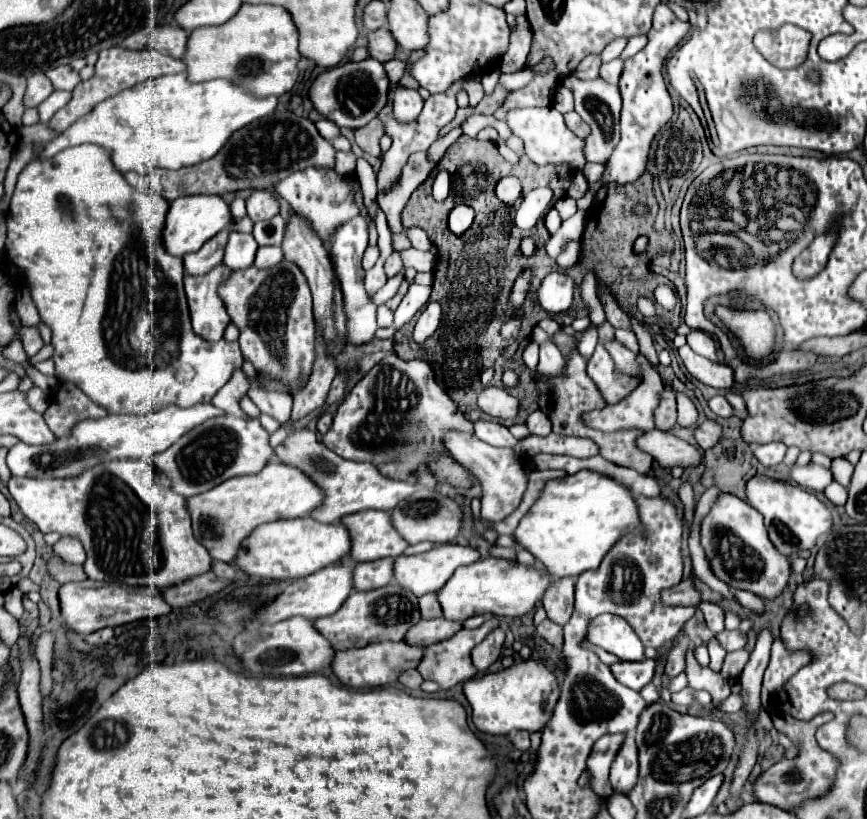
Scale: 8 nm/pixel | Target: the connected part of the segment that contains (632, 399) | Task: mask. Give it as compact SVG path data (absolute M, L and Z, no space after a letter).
M640 354L640 362L644 362L644 382L620 404L604 406L602 410L592 410L584 414L584 424L588 428L600 432L616 432L616 430L652 430L652 410L656 408L658 394L664 390L660 374L648 364L648 360Z

